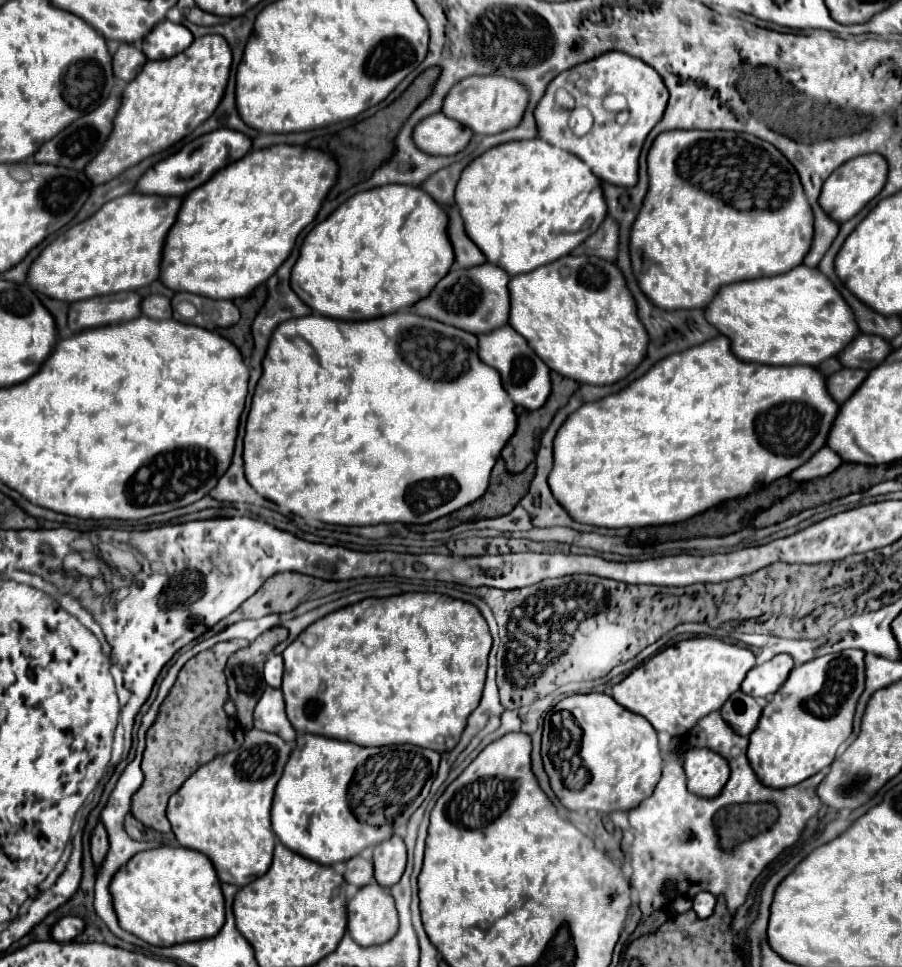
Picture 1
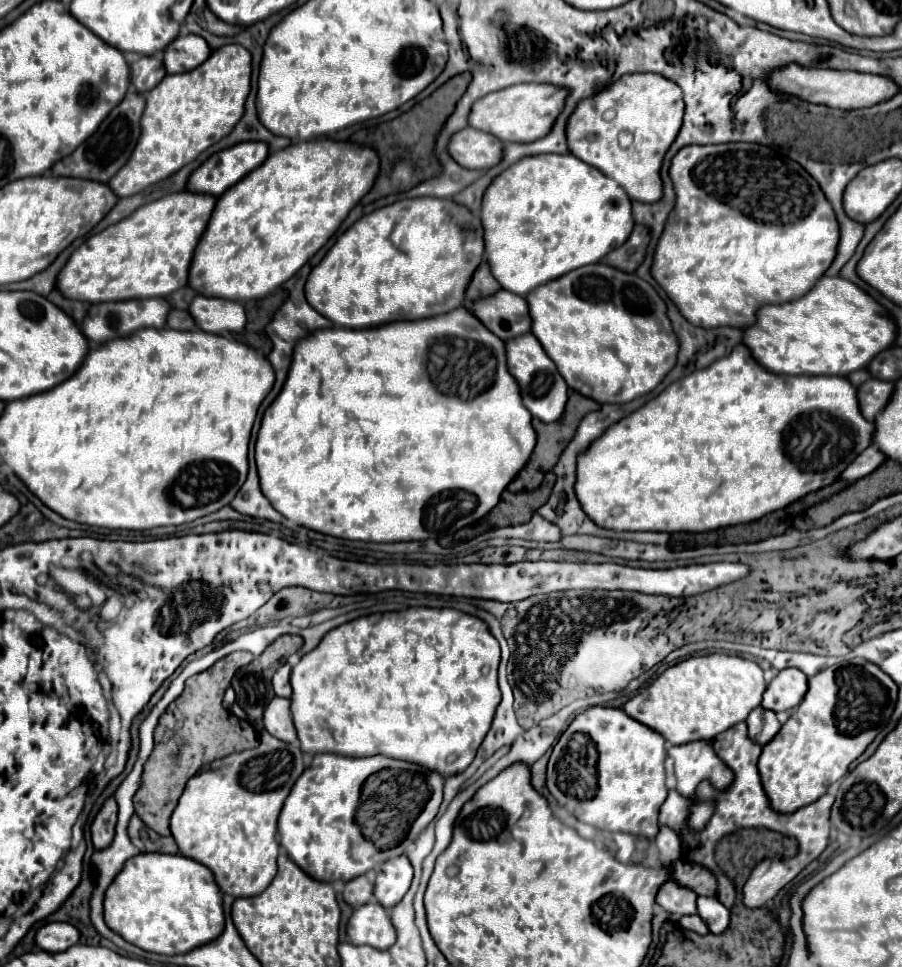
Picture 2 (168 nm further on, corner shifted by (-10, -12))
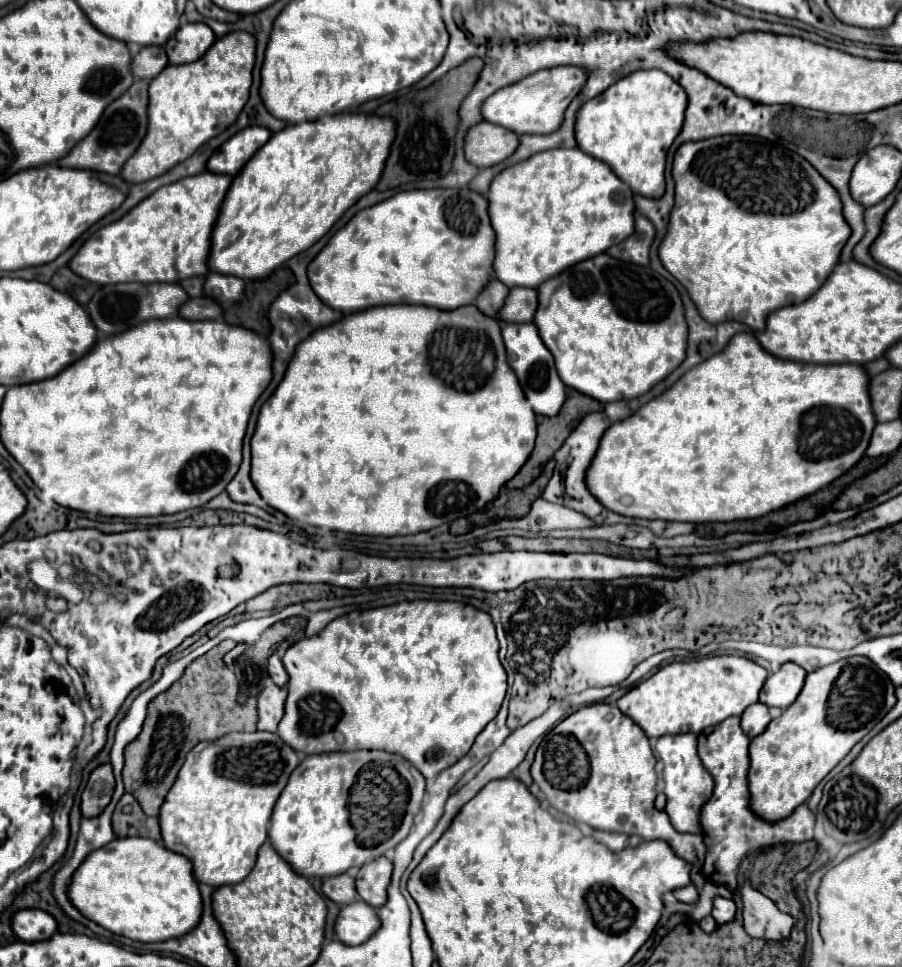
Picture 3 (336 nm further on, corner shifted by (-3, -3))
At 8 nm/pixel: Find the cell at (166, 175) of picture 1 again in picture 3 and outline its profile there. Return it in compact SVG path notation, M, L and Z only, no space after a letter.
M247 126L229 138L217 154L211 156L207 168L217 174L237 176L247 160L269 140L271 130L265 126Z

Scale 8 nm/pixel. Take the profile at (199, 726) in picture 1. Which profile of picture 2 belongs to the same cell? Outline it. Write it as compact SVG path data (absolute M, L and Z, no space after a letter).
M230 653L206 671L190 677L182 695L160 717L160 723L154 731L156 745L148 763L144 765L142 787L134 795L136 815L158 835L170 835L170 815L176 809L176 803L190 777L216 759L258 747L240 743L242 731L230 723L230 713L222 707L222 697L230 687L230 679L252 659L252 653Z

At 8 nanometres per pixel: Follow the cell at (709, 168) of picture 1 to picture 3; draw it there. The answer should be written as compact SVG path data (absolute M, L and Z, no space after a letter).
M715 136L715 138L707 138L699 142L685 142L679 146L675 154L673 178L675 178L675 208L671 212L669 232L659 248L659 256L661 256L663 266L687 288L691 300L701 310L701 316L713 324L719 324L725 320L737 320L757 332L765 330L765 322L771 312L783 306L801 304L823 286L823 282L829 278L833 268L839 264L841 250L851 236L851 226L847 224L843 216L843 204L837 190L803 156L779 144L769 144L761 140L759 136Z

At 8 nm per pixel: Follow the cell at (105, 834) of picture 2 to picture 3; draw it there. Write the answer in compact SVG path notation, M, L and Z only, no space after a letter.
M101 764L97 766L87 780L87 786L81 794L81 814L85 818L91 818L95 814L101 812L101 808L105 808L111 800L115 788L115 778L111 772L111 764Z

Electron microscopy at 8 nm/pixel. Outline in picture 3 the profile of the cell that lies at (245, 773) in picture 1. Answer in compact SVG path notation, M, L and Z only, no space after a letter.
M253 732L253 734L225 734L213 742L203 744L201 748L193 748L187 754L185 764L181 766L175 784L171 786L161 812L161 838L163 846L171 852L177 852L193 864L193 876L197 882L209 884L213 888L237 884L241 878L253 870L253 862L257 860L257 850L261 842L267 840L269 818L273 806L283 792L291 772L297 768L299 758L297 752L285 746L277 734L271 732Z

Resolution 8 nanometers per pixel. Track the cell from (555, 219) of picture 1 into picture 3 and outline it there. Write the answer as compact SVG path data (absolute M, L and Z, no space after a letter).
M579 148L545 150L545 154L535 154L533 158L503 170L493 180L487 198L491 204L489 216L497 234L497 252L493 264L495 276L509 288L539 288L545 280L609 250L613 244L623 242L635 232L635 200L631 188L619 180L605 162L585 154Z

